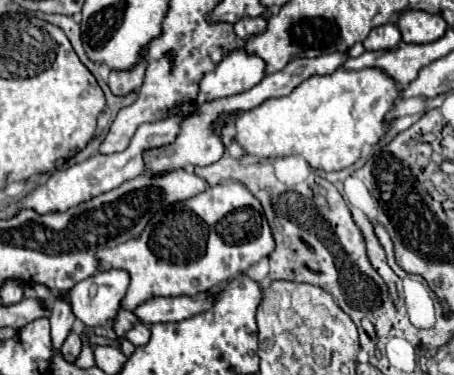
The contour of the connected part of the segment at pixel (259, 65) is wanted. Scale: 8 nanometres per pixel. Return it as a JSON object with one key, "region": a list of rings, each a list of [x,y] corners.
{"region":[[[238,48],[200,80],[196,102],[200,104],[246,92],[256,86],[264,76],[264,62],[254,54],[246,54],[244,48]]]}

